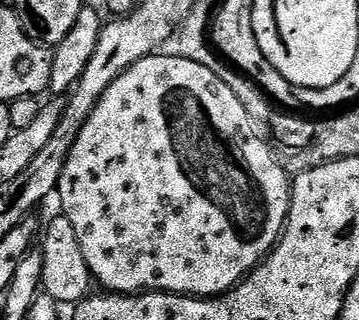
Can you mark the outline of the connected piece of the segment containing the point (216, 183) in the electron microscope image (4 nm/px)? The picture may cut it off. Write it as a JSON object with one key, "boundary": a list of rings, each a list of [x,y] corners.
{"boundary":[[[158,52],[149,55],[149,57],[139,60],[131,68],[127,68],[117,79],[107,88],[107,92],[103,92],[103,96],[99,100],[99,104],[91,112],[91,116],[87,120],[87,124],[83,124],[83,128],[79,132],[79,136],[75,140],[75,144],[71,148],[71,152],[67,156],[67,164],[63,168],[63,176],[59,176],[59,184],[57,185],[55,194],[59,199],[61,197],[60,213],[67,220],[71,220],[71,224],[75,228],[75,236],[79,236],[79,248],[83,248],[83,260],[87,260],[87,268],[90,275],[94,279],[97,278],[102,282],[106,291],[114,294],[143,294],[146,292],[156,292],[158,294],[187,294],[194,298],[216,298],[226,294],[233,286],[238,286],[240,282],[244,282],[246,276],[258,266],[260,262],[264,262],[266,256],[273,251],[273,247],[281,240],[281,231],[285,229],[285,222],[289,219],[289,199],[291,197],[291,174],[288,170],[280,167],[275,162],[275,156],[270,157],[269,151],[261,148],[262,142],[255,142],[259,156],[251,158],[249,162],[249,172],[251,172],[251,180],[253,180],[253,188],[249,192],[221,192],[221,190],[235,190],[235,188],[221,188],[221,85],[224,83],[217,75],[216,69],[212,66],[204,66],[197,64],[193,60],[187,60],[174,56],[172,53]]]}

